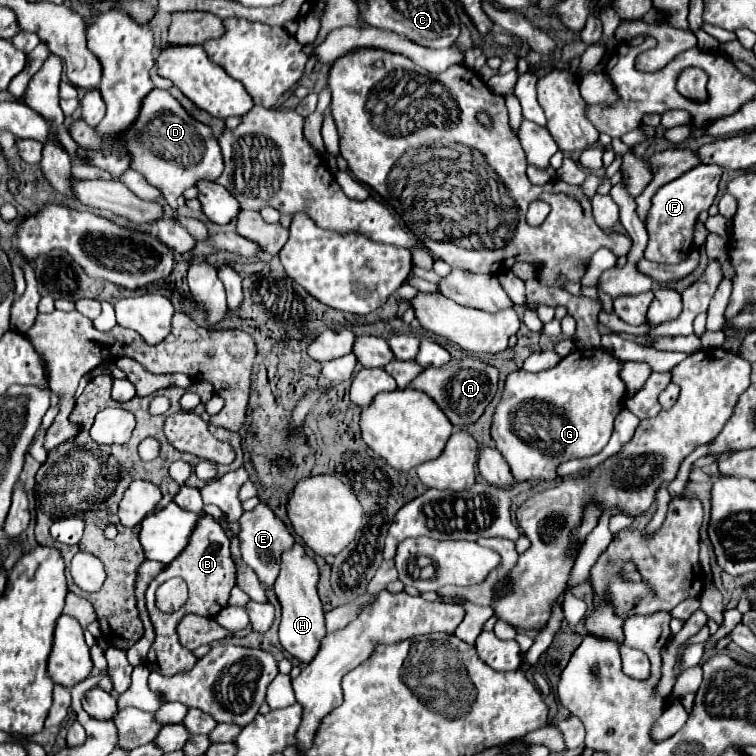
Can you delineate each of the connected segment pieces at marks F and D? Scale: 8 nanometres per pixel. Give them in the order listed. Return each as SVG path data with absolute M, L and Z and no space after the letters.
M697 165L695 169L687 171L679 179L665 183L653 197L653 205L649 209L649 217L645 219L645 227L649 233L649 243L645 249L645 257L655 263L681 263L687 259L689 251L693 249L693 227L697 223L697 215L711 207L717 185L721 179L723 169L717 165Z
M153 89L153 93L141 101L139 115L135 123L121 133L121 141L125 141L125 151L131 157L131 169L139 171L153 187L160 189L174 211L178 209L177 198L185 190L205 181L207 175L215 181L223 173L221 149L211 127L193 119L169 91Z

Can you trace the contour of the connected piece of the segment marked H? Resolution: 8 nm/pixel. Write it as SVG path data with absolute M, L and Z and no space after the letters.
M293 543L291 549L281 553L281 571L273 585L281 607L281 625L279 625L279 641L287 653L297 657L301 663L309 663L311 657L317 655L321 637L325 635L325 617L323 617L323 605L317 595L317 581L319 581L319 569L317 563L305 553L303 545Z

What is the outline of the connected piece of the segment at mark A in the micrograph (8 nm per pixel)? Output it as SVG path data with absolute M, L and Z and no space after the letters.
M477 357L451 359L449 365L443 365L441 369L425 369L425 373L421 373L411 387L427 393L455 427L467 427L483 415L485 407L495 397L499 389L499 371Z

